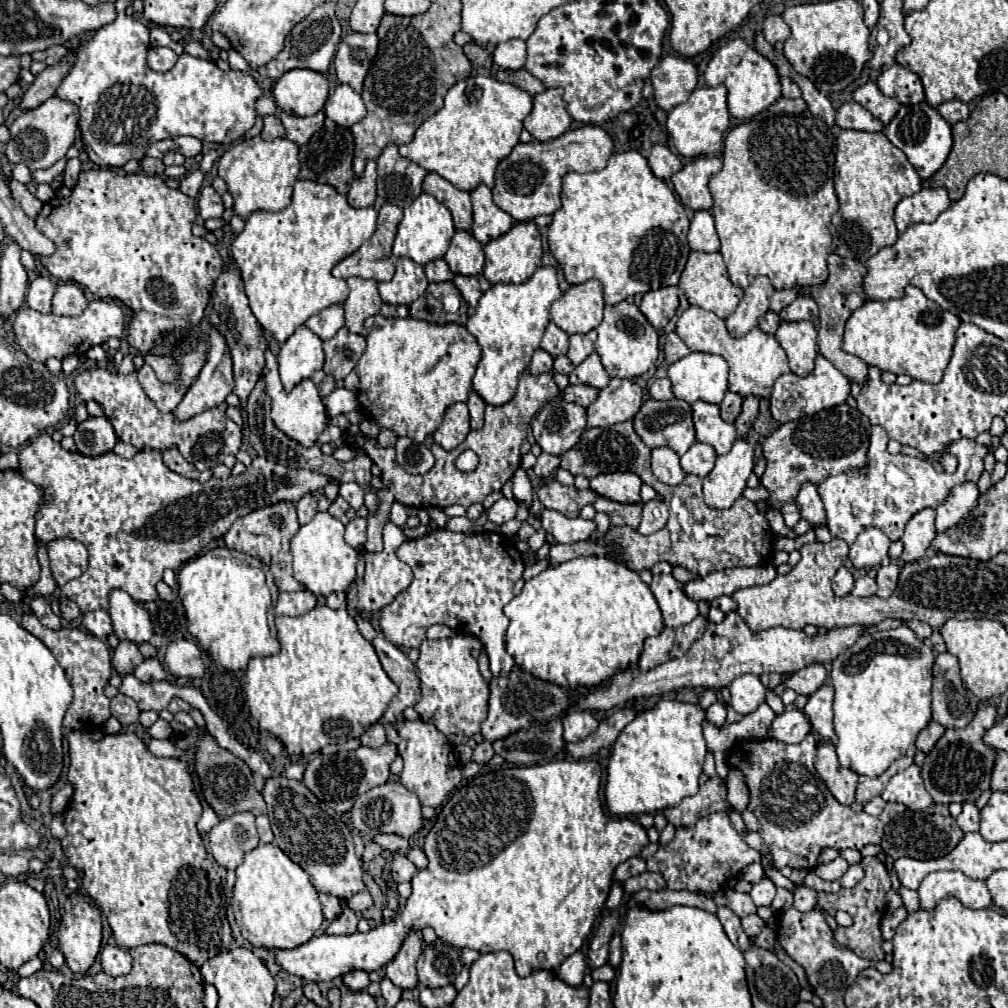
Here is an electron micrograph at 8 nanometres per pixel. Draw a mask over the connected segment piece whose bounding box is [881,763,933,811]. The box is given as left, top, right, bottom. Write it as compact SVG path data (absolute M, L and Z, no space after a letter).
M915 763L911 767L907 767L905 771L897 773L889 781L889 785L881 797L891 803L903 803L913 811L923 811L933 805L933 797L929 795L929 791L923 785L921 767Z

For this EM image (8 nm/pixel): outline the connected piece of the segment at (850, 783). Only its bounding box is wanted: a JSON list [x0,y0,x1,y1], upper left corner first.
[815,741,859,805]

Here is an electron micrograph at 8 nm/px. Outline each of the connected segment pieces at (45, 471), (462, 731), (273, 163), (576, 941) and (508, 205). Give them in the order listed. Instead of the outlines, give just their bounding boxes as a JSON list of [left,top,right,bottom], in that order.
[[19,435,339,613],[415,635,489,735],[219,137,299,221],[273,761,649,983],[493,125,613,221]]

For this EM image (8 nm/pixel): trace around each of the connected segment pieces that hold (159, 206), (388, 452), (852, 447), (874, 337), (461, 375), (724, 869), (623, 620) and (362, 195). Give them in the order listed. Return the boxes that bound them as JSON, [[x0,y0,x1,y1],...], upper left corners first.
[[35,169,223,383],[347,373,559,553],[761,403,869,509],[843,285,959,383],[355,315,481,443],[647,811,761,897],[505,557,663,687],[347,161,377,207]]

